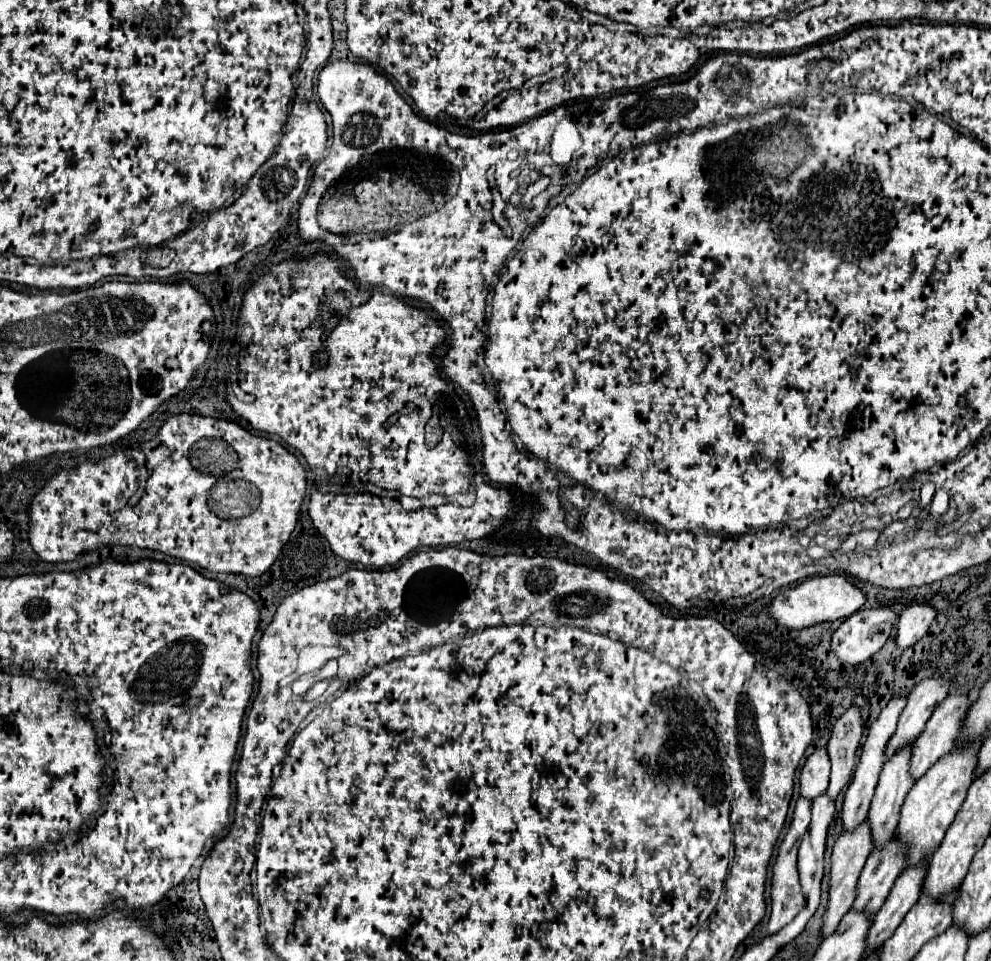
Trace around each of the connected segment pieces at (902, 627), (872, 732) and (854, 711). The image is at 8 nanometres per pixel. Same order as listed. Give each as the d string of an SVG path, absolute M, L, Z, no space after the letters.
M925 604L907 606L897 620L897 636L895 636L897 648L905 650L905 648L913 646L927 632L935 614L937 612Z
M893 698L885 710L881 712L881 716L871 724L869 728L869 734L867 734L867 740L863 744L863 752L861 752L861 760L855 768L855 774L853 774L853 782L849 784L847 792L845 792L845 800L843 800L843 810L841 810L841 826L843 826L843 832L853 832L853 828L857 828L861 824L861 820L867 818L867 810L869 810L869 804L871 804L871 798L873 798L873 792L875 792L875 786L877 786L877 780L879 780L879 774L881 774L881 768L885 764L885 744L889 740L889 736L893 736L895 728L897 728L897 720L899 720L899 714L901 710L905 708L907 704L907 698Z
M851 706L833 726L831 738L827 742L827 754L831 760L831 780L827 788L827 796L835 800L839 792L847 786L853 766L855 766L855 752L861 742L863 722L857 706Z

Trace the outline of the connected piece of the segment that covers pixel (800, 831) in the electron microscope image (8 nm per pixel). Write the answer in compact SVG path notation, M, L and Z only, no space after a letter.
M799 798L797 800L797 806L795 806L795 812L793 812L793 820L791 820L791 826L779 846L779 854L777 854L777 860L773 864L773 882L771 882L771 916L769 916L769 934L781 930L785 924L789 924L797 912L801 910L801 906L805 904L803 902L803 894L801 894L801 884L799 884L799 876L797 876L797 848L799 848L799 842L801 842L801 836L807 832L809 828L809 822L811 822L811 800L805 800L805 798Z

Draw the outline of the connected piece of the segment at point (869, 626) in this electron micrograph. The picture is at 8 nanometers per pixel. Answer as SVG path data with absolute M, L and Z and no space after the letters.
M889 608L857 610L831 636L831 652L845 666L869 660L891 636L895 614Z

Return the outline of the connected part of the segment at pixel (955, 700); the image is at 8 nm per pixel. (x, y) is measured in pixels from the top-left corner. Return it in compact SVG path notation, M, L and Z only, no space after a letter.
M957 690L955 694L949 694L935 708L925 730L913 742L913 748L911 748L909 774L913 776L913 780L919 780L921 776L925 776L925 772L939 758L943 758L949 752L949 748L953 748L953 740L961 730L961 720L965 718L969 702L971 702L969 694L965 694L963 690Z

